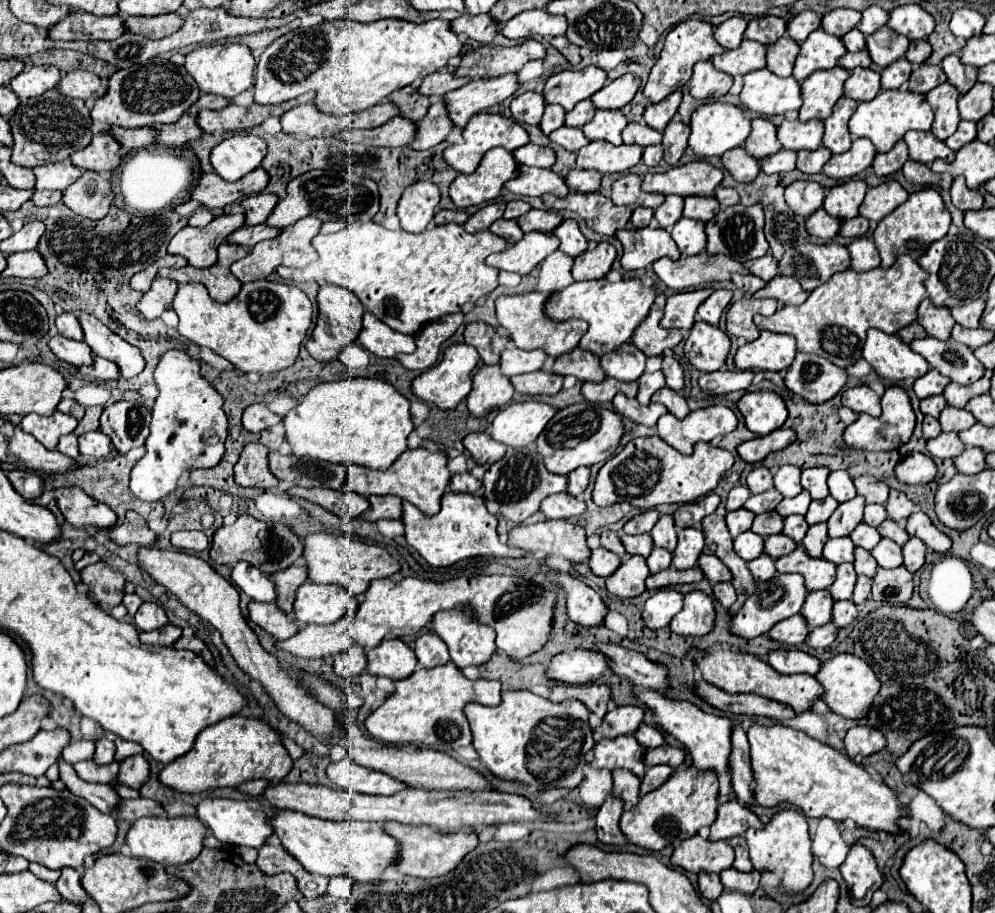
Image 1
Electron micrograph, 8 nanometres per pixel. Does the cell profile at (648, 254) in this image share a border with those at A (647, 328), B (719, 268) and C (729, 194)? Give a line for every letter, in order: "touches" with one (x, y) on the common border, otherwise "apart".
A: apart
B: touches (664, 257)
C: apart

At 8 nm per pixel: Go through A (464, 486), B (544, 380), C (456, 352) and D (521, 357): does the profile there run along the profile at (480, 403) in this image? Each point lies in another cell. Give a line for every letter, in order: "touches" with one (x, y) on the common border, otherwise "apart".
A: apart
B: touches (512, 384)
C: touches (472, 382)
D: touches (500, 372)

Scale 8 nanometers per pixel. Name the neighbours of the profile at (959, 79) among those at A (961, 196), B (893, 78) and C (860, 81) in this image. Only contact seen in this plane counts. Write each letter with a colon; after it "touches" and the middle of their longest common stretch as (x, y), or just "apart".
A: apart
B: apart
C: apart

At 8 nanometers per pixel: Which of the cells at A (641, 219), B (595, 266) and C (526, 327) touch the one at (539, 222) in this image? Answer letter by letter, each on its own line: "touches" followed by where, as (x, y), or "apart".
A: apart
B: apart
C: apart

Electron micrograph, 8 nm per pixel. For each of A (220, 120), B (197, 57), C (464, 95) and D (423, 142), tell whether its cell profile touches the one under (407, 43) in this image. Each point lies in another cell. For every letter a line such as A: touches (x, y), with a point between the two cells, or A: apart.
A: touches (291, 98)
B: touches (254, 73)
C: apart
D: apart

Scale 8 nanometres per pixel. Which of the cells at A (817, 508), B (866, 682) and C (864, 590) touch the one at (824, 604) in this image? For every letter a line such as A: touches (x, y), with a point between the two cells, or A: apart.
A: apart
B: apart
C: apart

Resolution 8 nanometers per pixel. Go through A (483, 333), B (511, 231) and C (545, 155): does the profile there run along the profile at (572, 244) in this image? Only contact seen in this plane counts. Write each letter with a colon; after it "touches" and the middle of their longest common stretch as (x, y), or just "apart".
A: apart
B: apart
C: apart

